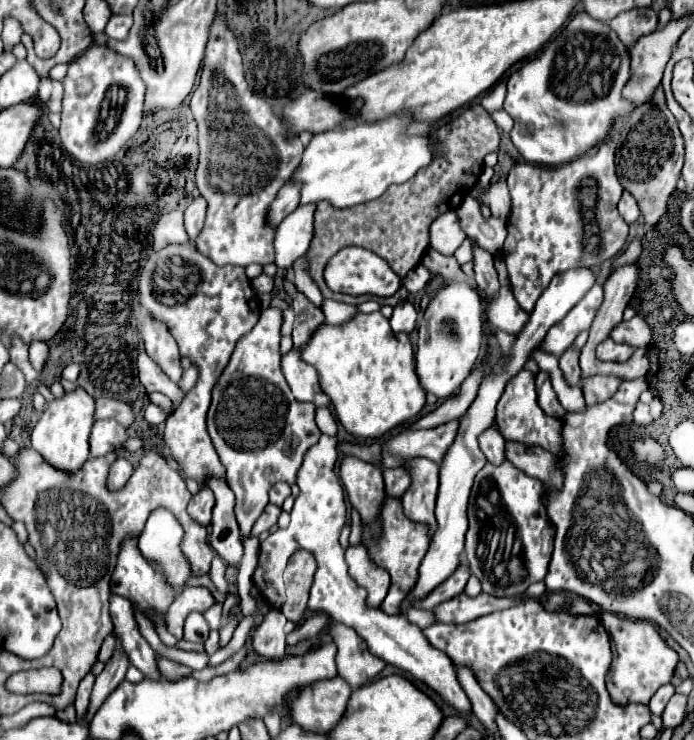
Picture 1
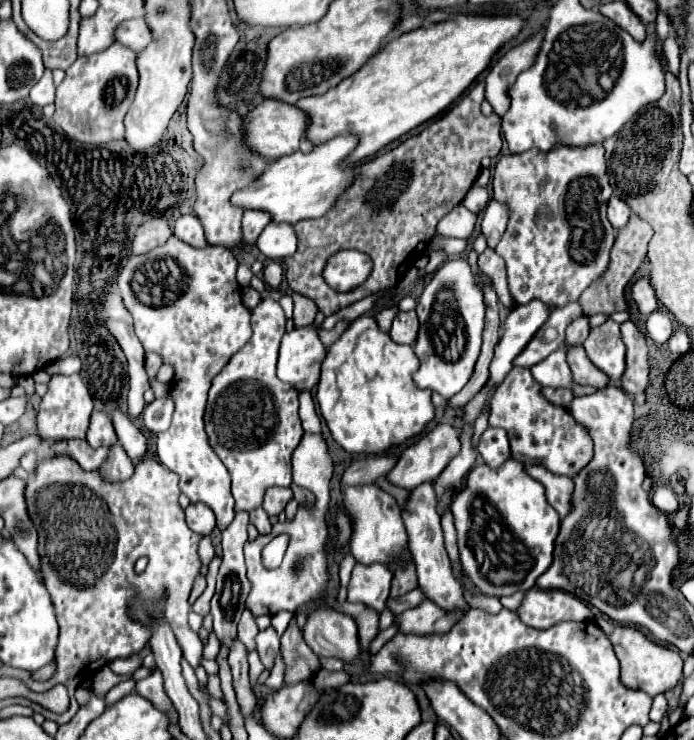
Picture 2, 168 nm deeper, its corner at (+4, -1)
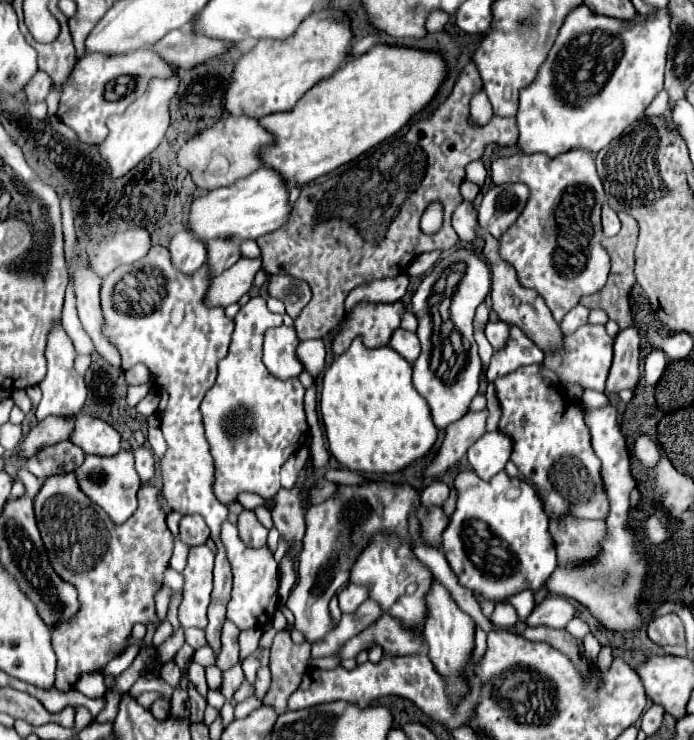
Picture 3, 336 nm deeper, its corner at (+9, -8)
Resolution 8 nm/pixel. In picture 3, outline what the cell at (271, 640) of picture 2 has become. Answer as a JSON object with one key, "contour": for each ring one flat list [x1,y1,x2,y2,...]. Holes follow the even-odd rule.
{"contour":[[260,667,258,669,258,677,256,677,254,687,256,687,256,697,262,699,266,695,268,687,270,687,270,669,268,667]]}

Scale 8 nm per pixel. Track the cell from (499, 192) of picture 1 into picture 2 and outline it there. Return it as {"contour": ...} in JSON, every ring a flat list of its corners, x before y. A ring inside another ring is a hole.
{"contour":[[473,186,471,190,469,190,469,194,465,196,465,200,463,200,463,204,471,210,471,212,481,212,485,206,487,206,487,202,489,202,489,192,487,192,487,188,481,188,481,186]]}

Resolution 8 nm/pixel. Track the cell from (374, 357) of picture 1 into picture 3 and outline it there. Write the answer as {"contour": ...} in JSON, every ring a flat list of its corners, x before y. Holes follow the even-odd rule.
{"contour":[[356,337,350,345,350,351,338,355,332,365,326,369,324,373,324,379,322,379,322,395,320,395,320,413,322,413,322,423,324,423,324,429,326,429,326,439,328,439,328,449,330,453,336,457,336,461,340,465,344,465,346,469,352,469,352,471,358,471,358,473,364,473,364,475,370,475,370,473,396,473,404,467,408,467,414,459,418,457,424,457,430,447,434,445,436,437,438,437,438,429,436,425,432,425,432,415,430,415,430,409,428,409,428,403,426,399,414,389,412,385,412,365,408,361,404,361,404,357,400,357,392,347,378,347,378,349,368,349,360,337]]}

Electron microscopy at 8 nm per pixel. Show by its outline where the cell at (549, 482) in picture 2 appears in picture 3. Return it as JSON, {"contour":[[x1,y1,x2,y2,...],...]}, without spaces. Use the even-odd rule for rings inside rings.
{"contour":[[550,515,550,535,556,543,558,551,558,563,578,563,578,561,588,561,598,555,598,545,604,537,604,523,602,521,590,521,590,519,580,519,574,515]]}

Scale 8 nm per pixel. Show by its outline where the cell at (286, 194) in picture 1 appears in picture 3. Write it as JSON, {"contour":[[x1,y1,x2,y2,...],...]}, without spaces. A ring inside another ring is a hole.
{"contour":[[208,241,208,265,212,267,214,275,220,275,224,269,234,265,240,253,240,241]]}

